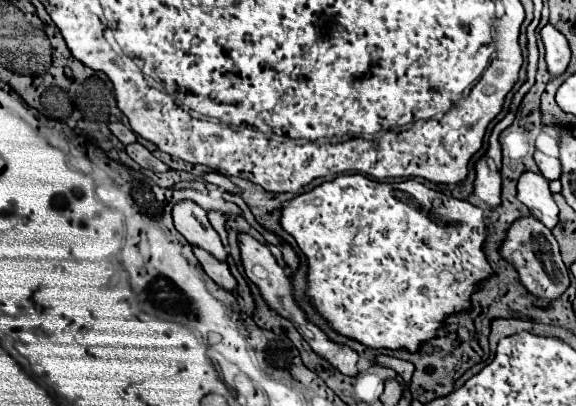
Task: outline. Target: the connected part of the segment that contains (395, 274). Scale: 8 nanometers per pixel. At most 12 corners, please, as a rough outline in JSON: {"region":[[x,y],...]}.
{"region":[[341,174],[281,208],[309,298],[369,348],[493,270],[483,212]]}

